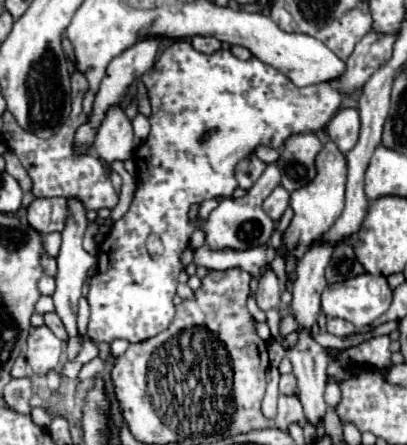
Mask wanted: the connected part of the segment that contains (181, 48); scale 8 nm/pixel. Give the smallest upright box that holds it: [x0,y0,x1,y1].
[88,39,342,343]

